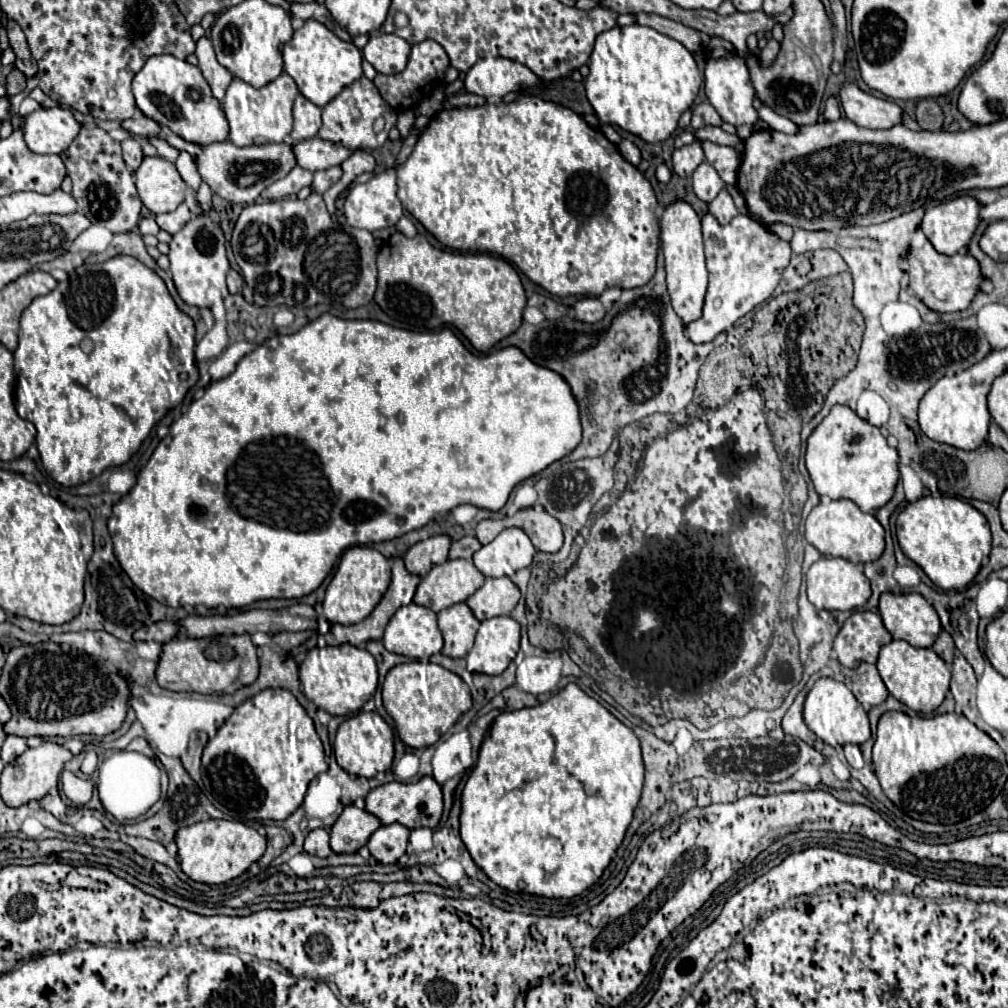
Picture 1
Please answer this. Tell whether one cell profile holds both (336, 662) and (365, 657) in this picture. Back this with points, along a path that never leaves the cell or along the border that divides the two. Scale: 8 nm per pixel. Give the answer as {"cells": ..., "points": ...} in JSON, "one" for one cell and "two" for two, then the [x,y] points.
{"cells":"one","points":[[364,656]]}

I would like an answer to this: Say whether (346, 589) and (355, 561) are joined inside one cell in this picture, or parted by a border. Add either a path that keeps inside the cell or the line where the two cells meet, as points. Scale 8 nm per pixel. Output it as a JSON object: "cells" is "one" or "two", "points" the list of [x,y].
{"cells":"one","points":[[349,587]]}

